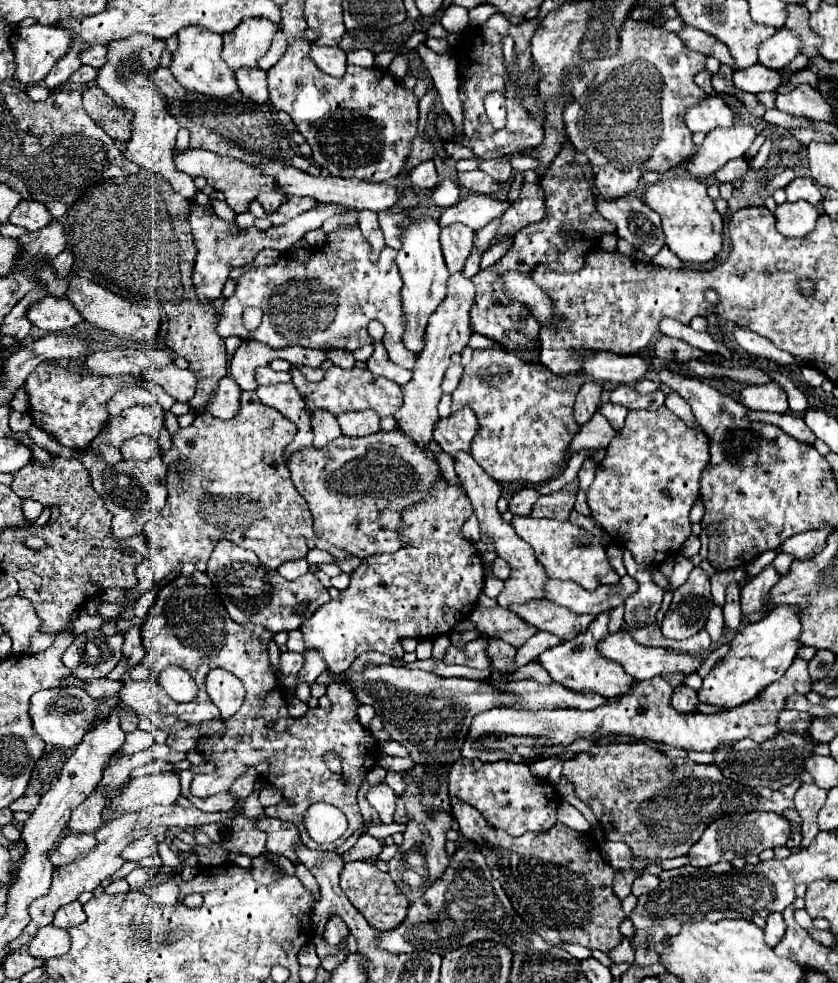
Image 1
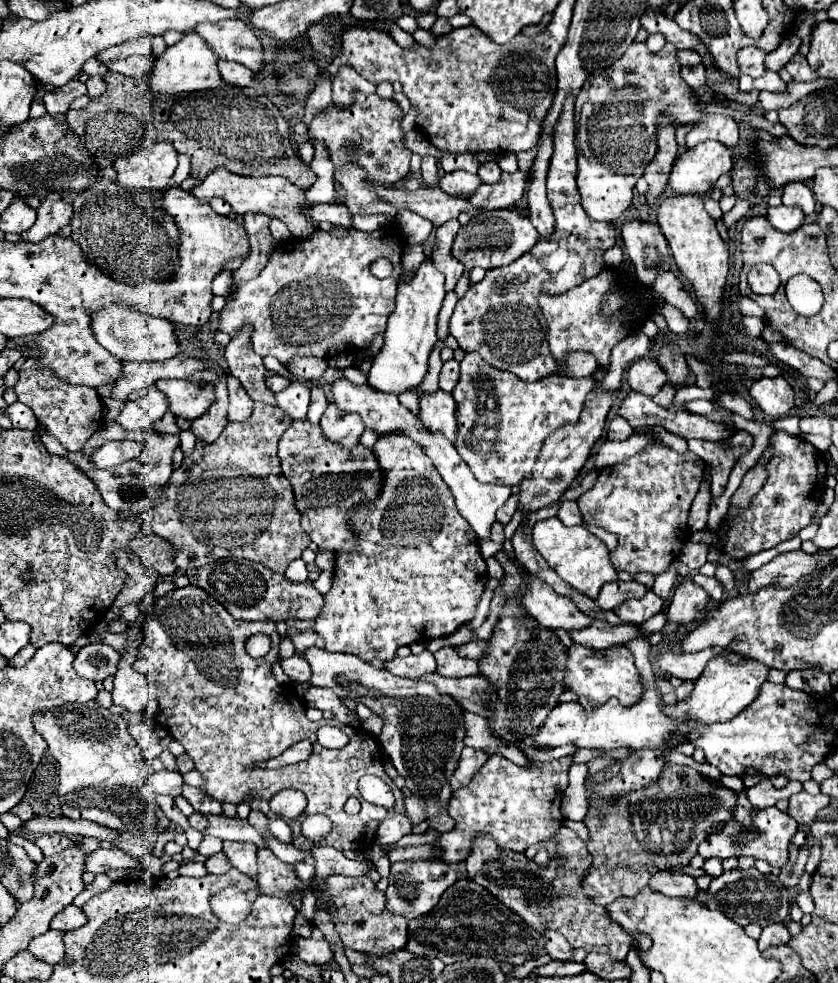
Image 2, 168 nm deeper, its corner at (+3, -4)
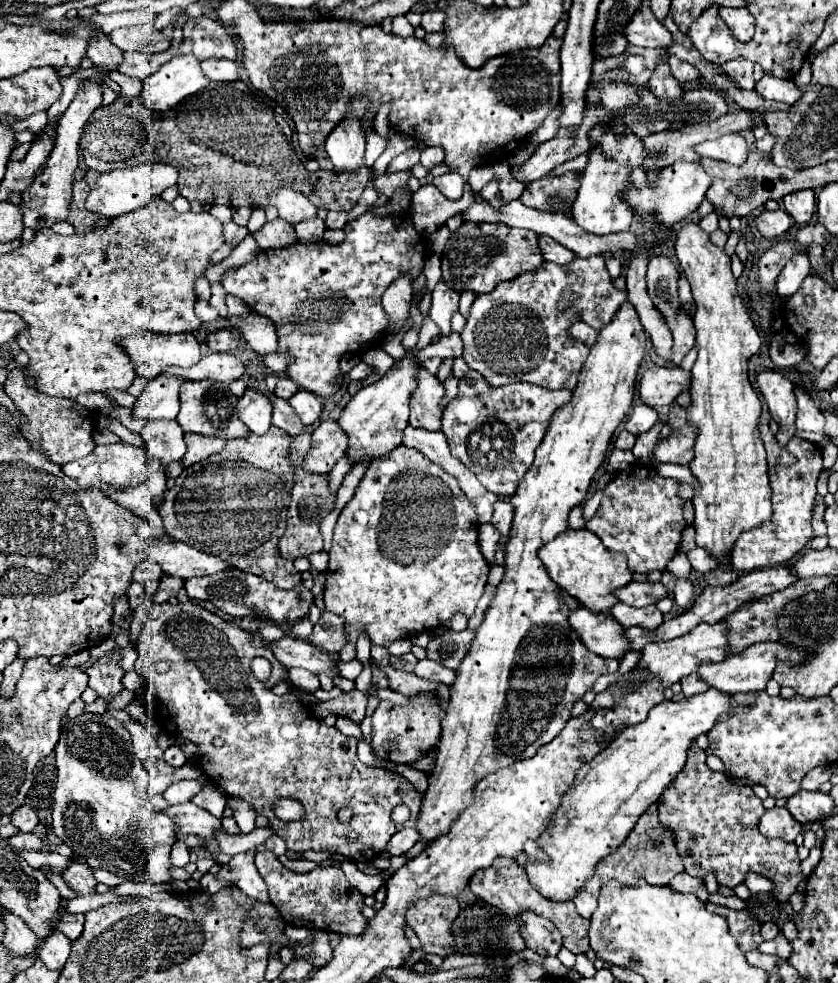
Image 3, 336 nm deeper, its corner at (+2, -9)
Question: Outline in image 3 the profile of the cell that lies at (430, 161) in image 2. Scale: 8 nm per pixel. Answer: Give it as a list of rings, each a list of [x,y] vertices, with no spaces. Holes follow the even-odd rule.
[[[424,147],[422,149],[422,157],[420,163],[430,171],[432,167],[436,167],[438,163],[444,161],[444,151],[442,149],[434,149],[434,147]]]

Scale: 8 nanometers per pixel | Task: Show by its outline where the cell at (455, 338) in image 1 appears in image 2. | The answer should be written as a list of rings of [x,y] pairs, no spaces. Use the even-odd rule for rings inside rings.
[[[387,434],[381,436],[375,446],[373,446],[375,458],[379,460],[379,470],[383,470],[383,488],[381,494],[371,500],[371,502],[361,502],[357,504],[357,508],[349,514],[349,528],[357,538],[357,544],[351,552],[337,552],[335,554],[335,568],[333,568],[333,584],[331,590],[325,594],[325,606],[321,610],[321,614],[317,616],[313,630],[325,640],[325,650],[329,652],[345,652],[345,654],[353,654],[359,656],[361,660],[373,660],[373,658],[381,658],[381,660],[391,660],[397,656],[397,648],[399,646],[409,646],[415,640],[425,644],[433,638],[439,636],[447,636],[453,634],[461,624],[467,624],[469,620],[473,620],[477,604],[481,600],[483,594],[483,584],[487,584],[487,566],[485,560],[481,558],[479,552],[479,538],[475,536],[475,532],[471,532],[467,520],[459,514],[459,510],[455,508],[455,498],[451,496],[451,490],[447,488],[447,484],[443,482],[443,478],[439,476],[437,468],[431,464],[431,460],[425,456],[423,448],[417,446],[411,438],[403,436],[403,434]]]

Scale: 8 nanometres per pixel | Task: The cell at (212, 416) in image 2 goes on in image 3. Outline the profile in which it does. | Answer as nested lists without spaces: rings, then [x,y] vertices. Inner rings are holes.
[[[184,433],[184,439],[188,445],[186,455],[182,457],[184,467],[198,463],[198,461],[204,461],[210,455],[220,453],[224,443],[226,443],[226,439],[222,439],[222,437],[208,437],[208,435],[200,435],[200,433]]]

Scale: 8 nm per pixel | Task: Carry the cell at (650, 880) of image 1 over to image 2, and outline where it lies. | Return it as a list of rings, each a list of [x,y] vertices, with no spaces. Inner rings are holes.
[[[657,872],[649,880],[649,888],[655,888],[667,896],[695,896],[697,894],[697,882],[695,878],[681,874],[681,872]]]

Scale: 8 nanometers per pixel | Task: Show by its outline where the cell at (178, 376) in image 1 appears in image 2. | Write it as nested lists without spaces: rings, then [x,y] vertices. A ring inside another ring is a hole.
[[[159,380],[157,388],[165,392],[169,410],[175,416],[195,420],[207,412],[211,400],[215,400],[215,388],[211,382],[189,382],[189,380]]]

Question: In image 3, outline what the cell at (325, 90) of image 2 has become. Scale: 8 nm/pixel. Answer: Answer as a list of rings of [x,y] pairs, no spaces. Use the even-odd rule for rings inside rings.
[[[312,217],[312,219],[306,219],[306,221],[298,223],[294,229],[296,229],[296,237],[300,241],[318,241],[318,239],[322,239],[322,235],[326,231],[326,225],[320,217]]]

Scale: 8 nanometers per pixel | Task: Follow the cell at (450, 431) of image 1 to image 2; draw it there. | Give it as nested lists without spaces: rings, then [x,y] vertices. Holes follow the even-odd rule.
[[[437,390],[433,394],[425,392],[419,396],[419,418],[431,432],[445,434],[451,442],[457,436],[455,424],[455,400],[451,394]]]

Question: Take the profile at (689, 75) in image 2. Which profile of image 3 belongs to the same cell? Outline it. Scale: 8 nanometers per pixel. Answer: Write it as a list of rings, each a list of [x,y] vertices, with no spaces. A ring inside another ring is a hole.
[[[670,55],[668,65],[670,65],[670,71],[672,71],[674,79],[678,79],[680,83],[700,79],[700,71],[698,71],[694,65],[690,65],[690,63],[686,63],[686,61],[680,61],[680,59],[674,57],[674,55]]]

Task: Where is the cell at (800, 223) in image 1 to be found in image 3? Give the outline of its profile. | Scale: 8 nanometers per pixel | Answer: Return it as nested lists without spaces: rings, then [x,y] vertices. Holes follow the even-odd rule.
[[[776,209],[776,211],[762,211],[756,219],[756,225],[758,225],[758,231],[772,239],[772,237],[778,237],[778,235],[784,235],[790,227],[792,227],[792,217],[790,213],[786,213],[784,209]]]

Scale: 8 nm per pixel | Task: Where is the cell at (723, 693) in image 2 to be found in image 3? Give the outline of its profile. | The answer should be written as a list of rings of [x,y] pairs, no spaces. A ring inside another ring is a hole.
[[[714,687],[690,699],[662,701],[648,713],[646,721],[624,729],[616,741],[586,763],[578,771],[572,789],[564,795],[556,811],[556,821],[552,821],[538,839],[550,859],[546,863],[526,861],[526,873],[538,893],[552,901],[574,899],[576,889],[588,881],[596,863],[618,849],[624,837],[634,829],[638,817],[656,803],[664,787],[676,779],[686,765],[692,741],[708,733],[722,715],[730,713],[732,703],[730,693],[722,693]]]

